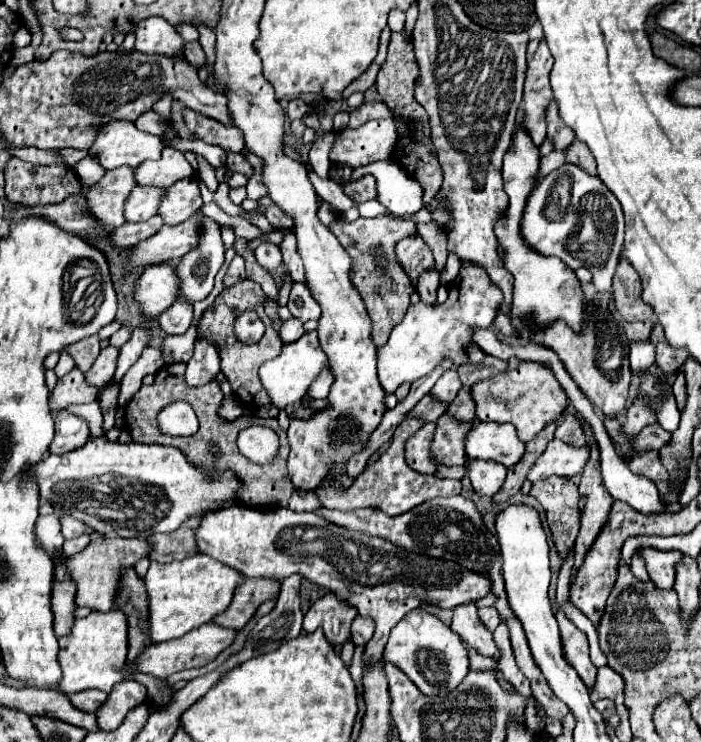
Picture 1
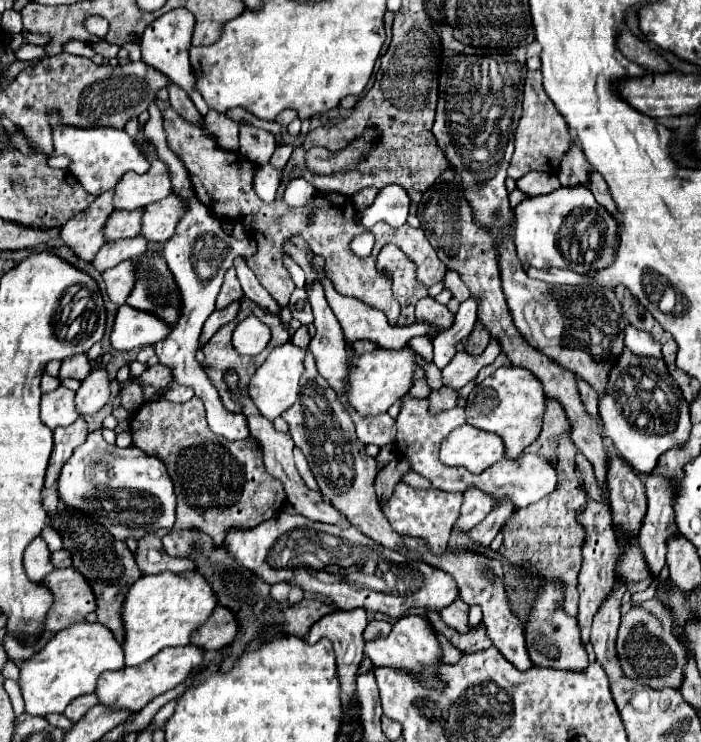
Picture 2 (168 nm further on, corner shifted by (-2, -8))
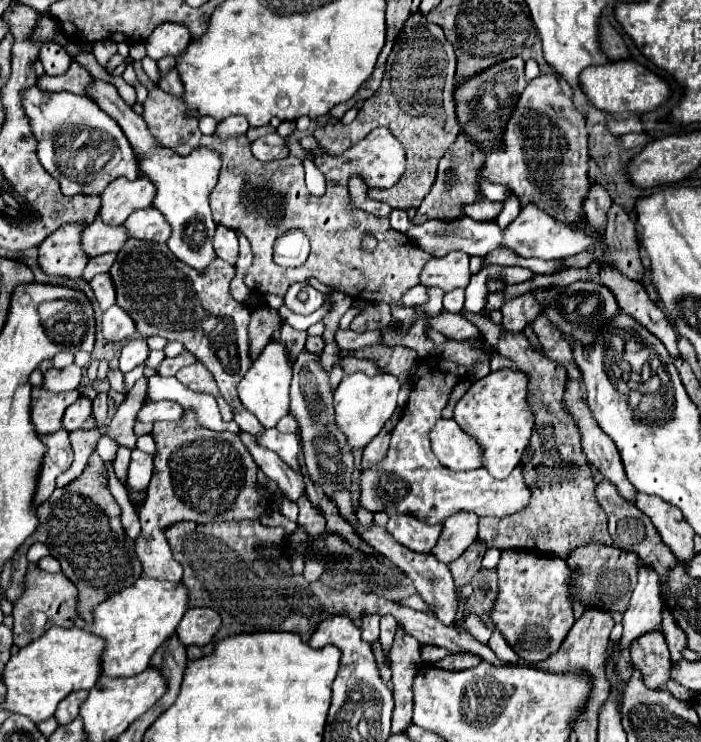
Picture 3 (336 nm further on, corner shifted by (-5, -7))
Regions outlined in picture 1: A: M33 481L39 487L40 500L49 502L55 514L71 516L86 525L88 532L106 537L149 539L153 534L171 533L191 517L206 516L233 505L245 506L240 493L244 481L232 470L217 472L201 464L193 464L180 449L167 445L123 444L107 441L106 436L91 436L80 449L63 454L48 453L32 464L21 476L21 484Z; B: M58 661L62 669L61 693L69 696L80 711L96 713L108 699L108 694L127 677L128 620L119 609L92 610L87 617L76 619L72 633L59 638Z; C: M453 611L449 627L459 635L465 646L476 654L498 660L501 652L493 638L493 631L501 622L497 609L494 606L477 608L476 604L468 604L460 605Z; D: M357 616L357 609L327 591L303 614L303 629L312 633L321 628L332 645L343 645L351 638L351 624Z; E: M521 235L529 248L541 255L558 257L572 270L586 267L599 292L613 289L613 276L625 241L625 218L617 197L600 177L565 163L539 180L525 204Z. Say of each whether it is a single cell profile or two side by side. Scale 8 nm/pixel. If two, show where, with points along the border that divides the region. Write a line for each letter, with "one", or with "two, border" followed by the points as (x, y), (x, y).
A: one
B: two, border (108, 693), (99, 688), (88, 688), (73, 692), (69, 696)
C: two, border (477, 608), (477, 617), (492, 631)
D: one
E: one

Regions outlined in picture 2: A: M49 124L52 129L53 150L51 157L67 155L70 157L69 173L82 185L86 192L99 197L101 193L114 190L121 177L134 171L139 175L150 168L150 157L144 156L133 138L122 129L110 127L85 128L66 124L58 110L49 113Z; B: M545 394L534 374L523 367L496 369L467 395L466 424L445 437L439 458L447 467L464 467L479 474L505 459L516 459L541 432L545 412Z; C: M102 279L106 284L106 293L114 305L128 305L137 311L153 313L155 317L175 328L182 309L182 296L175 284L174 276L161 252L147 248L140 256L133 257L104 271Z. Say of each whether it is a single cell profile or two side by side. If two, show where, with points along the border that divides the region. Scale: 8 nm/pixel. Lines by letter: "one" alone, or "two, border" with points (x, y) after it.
A: one
B: two, border (466, 424), (493, 432), (503, 443), (505, 458)
C: two, border (134, 259), (136, 264), (133, 286), (125, 298), (125, 303)

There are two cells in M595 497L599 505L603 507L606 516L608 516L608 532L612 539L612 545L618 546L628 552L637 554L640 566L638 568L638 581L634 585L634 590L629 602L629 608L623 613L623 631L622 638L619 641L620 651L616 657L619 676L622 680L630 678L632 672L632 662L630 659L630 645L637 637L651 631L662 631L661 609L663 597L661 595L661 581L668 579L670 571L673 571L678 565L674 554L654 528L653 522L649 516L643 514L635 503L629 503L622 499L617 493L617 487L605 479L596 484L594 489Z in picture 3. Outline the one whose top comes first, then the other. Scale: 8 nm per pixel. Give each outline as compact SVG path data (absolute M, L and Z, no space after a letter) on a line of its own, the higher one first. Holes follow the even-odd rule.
M607 479L596 484L594 494L608 516L608 532L612 539L612 545L637 554L639 562L652 565L662 581L668 579L670 571L673 571L678 562L670 548L662 543L662 539L649 516L643 514L635 506L635 503L629 503L622 499L622 496L617 493L617 487L614 487L614 484Z
M640 562L638 568L638 581L634 585L634 590L629 602L629 608L623 613L623 631L622 638L619 641L620 651L616 657L619 676L622 680L630 678L632 672L632 662L630 659L630 645L637 637L651 631L662 631L661 609L663 597L661 595L661 579L652 565Z

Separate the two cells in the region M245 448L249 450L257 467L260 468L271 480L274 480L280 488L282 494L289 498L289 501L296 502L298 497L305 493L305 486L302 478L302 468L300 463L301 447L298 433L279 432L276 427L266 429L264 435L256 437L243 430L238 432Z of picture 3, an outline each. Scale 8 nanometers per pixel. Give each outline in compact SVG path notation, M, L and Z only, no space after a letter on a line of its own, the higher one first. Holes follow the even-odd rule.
M276 427L266 429L264 435L257 437L261 445L276 452L281 460L287 464L292 470L302 473L300 455L300 439L298 433L279 432Z
M240 430L238 436L245 448L249 450L257 467L278 484L282 494L285 494L289 501L295 503L298 497L305 493L302 475L287 466L276 452L269 450L265 445L261 445L255 435Z

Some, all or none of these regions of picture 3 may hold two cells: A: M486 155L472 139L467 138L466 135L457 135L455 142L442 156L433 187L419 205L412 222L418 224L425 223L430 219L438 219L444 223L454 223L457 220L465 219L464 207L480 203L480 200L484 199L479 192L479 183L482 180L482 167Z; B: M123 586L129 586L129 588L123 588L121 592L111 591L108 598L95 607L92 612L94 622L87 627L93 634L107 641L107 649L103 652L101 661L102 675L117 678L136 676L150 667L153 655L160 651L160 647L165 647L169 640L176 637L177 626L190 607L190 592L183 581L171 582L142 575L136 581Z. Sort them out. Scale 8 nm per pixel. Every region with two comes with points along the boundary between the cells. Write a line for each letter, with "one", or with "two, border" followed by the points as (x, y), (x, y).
A: one
B: one

